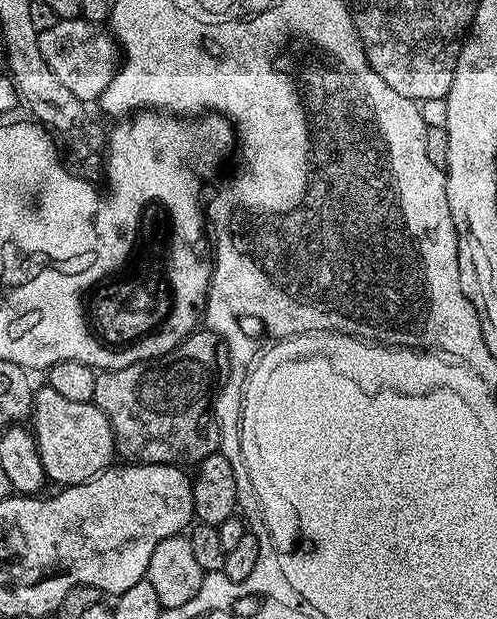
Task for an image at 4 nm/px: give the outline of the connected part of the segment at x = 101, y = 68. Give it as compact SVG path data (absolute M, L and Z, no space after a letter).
M82 17L60 19L53 29L40 31L39 48L41 57L45 57L49 69L53 69L57 81L61 81L61 85L73 92L73 97L85 104L98 100L109 81L113 81L121 62L121 52L114 38L100 24L90 23Z

